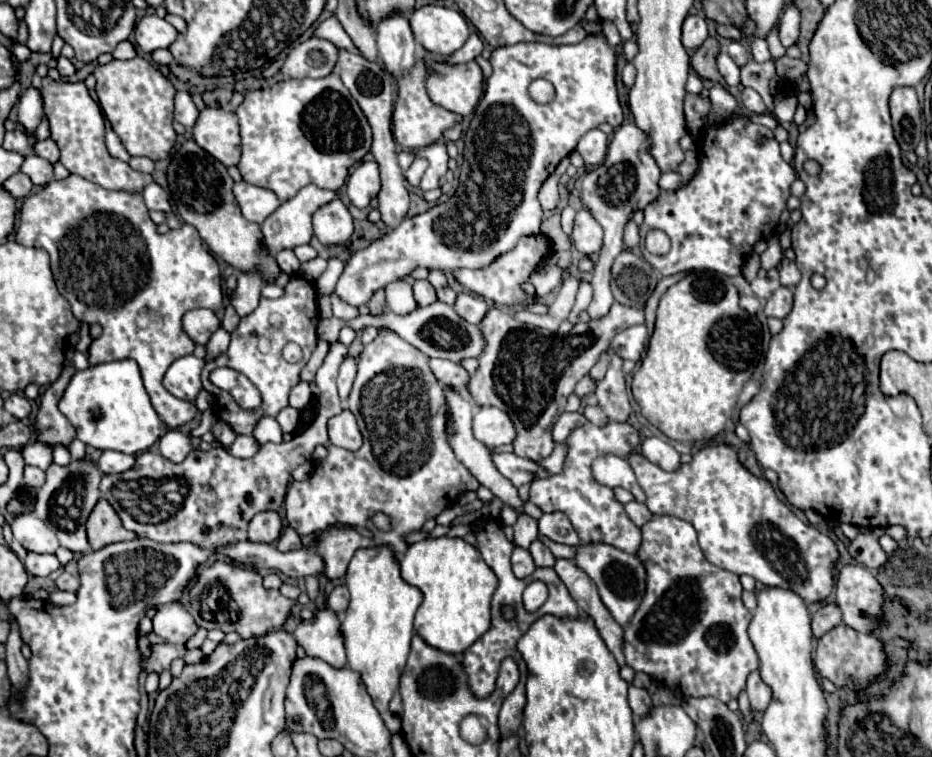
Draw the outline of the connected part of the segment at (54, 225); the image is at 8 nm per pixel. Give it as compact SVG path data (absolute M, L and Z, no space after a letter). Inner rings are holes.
M77 174L65 180L51 180L39 192L25 198L19 212L17 242L23 246L43 248L51 256L51 272L59 292L69 300L73 316L79 322L101 324L103 332L89 346L89 366L131 358L139 364L145 390L159 418L169 428L189 424L197 406L175 398L163 388L163 376L167 368L181 356L193 352L195 344L185 334L181 318L193 308L218 310L223 306L222 277L215 258L203 248L199 232L191 224L181 224L177 230L159 234L157 226L149 218L147 206L141 194L111 192L95 182L89 182Z

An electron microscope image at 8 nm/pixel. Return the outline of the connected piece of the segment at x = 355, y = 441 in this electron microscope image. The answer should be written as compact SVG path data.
M343 410L329 420L329 442L345 450L361 448L361 432L357 426L357 418L349 410Z

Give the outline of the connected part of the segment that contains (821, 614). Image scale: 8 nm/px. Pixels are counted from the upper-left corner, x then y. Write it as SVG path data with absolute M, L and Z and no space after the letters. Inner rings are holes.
M827 602L823 604L815 614L813 614L813 634L815 638L821 638L827 630L831 630L833 626L841 624L841 608L835 602Z

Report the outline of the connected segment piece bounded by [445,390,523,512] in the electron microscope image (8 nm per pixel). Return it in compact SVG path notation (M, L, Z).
M445 390L445 398L447 398L447 404L449 404L449 416L451 416L451 422L449 422L449 434L451 434L451 438L449 438L449 442L451 442L451 448L455 450L457 460L459 460L461 464L465 464L465 466L471 470L471 474L473 474L483 486L487 486L497 498L501 498L505 504L509 504L511 508L515 508L517 512L521 512L523 500L517 496L517 488L497 472L497 468L495 468L493 462L491 462L489 448L487 448L485 444L481 444L479 440L475 440L475 436L473 436L473 432L471 432L471 416L473 416L473 414L471 414L471 404L469 404L469 400L463 398L459 392L453 392L453 390Z

